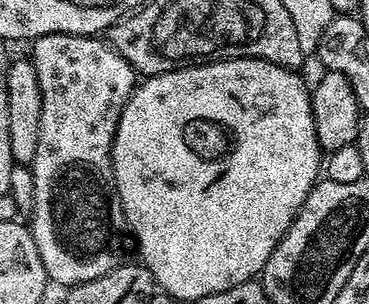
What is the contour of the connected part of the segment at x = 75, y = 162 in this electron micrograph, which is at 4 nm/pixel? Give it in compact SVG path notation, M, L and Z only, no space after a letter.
M46 34L36 40L31 41L30 59L38 74L38 86L42 90L42 130L38 134L38 154L34 162L30 165L34 174L34 202L32 203L32 215L30 217L30 227L34 246L38 246L38 254L42 258L42 266L46 266L46 274L53 285L64 284L71 286L90 282L110 270L114 270L122 263L120 256L120 247L123 246L124 240L120 235L126 232L126 221L124 211L120 205L120 199L116 193L116 183L112 177L112 139L116 136L116 127L120 121L120 114L126 102L131 98L132 91L136 89L138 83L138 73L118 54L111 43L105 42L96 36L71 36L70 34Z

